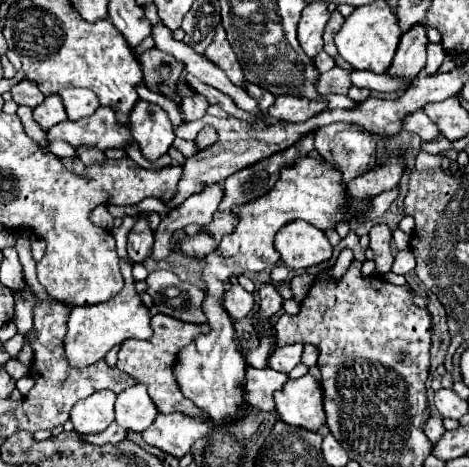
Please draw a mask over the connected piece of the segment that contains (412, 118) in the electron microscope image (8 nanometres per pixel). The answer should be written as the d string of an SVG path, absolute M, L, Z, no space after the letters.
M414 111L410 115L406 115L402 119L402 129L406 131L412 131L412 133L418 133L420 139L424 141L430 141L430 137L438 137L438 127L428 119L428 115L424 111Z

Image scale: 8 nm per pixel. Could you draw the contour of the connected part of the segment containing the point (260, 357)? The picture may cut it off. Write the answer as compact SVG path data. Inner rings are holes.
M260 343L258 349L254 349L254 351L242 351L242 353L244 353L244 357L246 357L246 361L248 361L250 367L256 367L256 369L266 369L268 367L270 345Z

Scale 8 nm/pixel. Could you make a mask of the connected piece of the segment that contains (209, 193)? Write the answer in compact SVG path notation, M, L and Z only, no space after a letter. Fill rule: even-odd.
M214 183L214 185L206 185L202 189L202 193L194 193L192 197L188 197L182 205L178 205L170 215L166 215L158 229L154 231L154 259L164 259L168 257L168 253L172 251L170 245L170 235L190 223L198 223L198 225L208 225L212 221L212 215L216 213L220 201L224 197L224 189Z

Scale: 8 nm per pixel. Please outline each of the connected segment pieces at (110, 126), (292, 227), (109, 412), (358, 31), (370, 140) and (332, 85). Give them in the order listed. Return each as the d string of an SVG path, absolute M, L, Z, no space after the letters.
M98 107L90 119L62 121L48 131L48 139L62 139L74 149L90 147L98 151L126 149L134 139L126 125L116 121L114 109Z
M290 221L274 237L274 247L280 259L292 269L318 265L332 257L332 245L324 231L308 221Z
M104 389L78 401L70 413L74 429L80 435L92 435L104 431L114 421L114 397L116 393Z
M374 1L370 5L362 5L354 9L354 13L346 17L346 23L336 33L336 47L340 57L344 57L354 69L370 69L374 73L386 73L398 49L400 35L402 31L398 27L398 19L388 7L388 3Z
M332 123L316 131L314 147L322 159L342 173L344 183L376 165L376 139L352 123Z
M334 67L334 69L326 71L326 73L322 73L318 83L316 83L316 91L320 95L330 95L330 93L346 95L348 89L352 87L346 73L348 73L348 69L342 69L342 67Z

